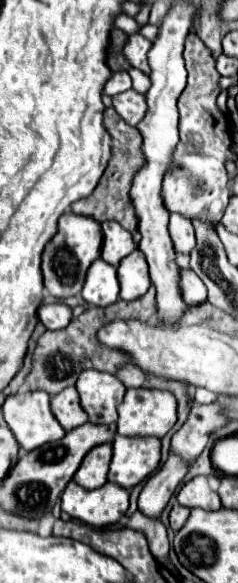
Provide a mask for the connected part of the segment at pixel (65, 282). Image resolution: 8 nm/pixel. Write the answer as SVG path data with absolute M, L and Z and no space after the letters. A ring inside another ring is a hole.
M64 213L58 221L58 233L52 237L52 241L46 245L42 253L42 273L44 273L46 291L60 301L78 295L84 287L88 267L92 265L94 259L100 257L100 249L102 249L100 223L90 217Z

